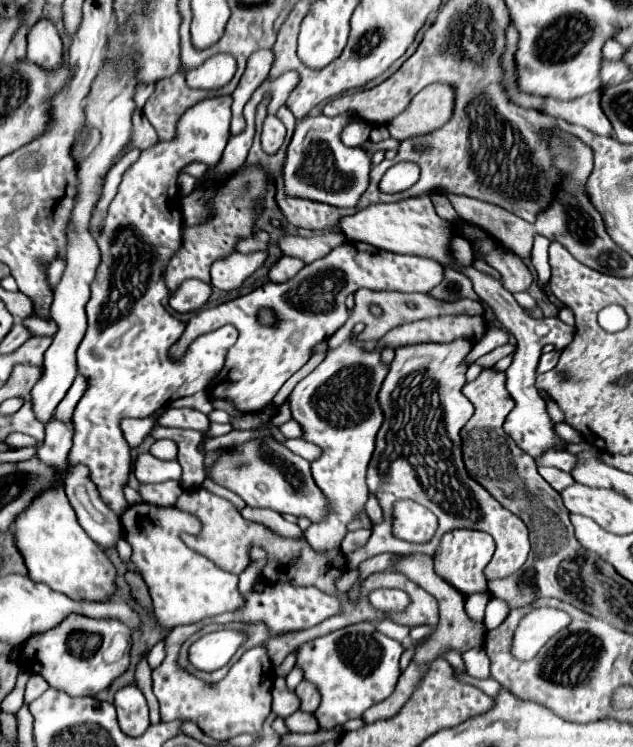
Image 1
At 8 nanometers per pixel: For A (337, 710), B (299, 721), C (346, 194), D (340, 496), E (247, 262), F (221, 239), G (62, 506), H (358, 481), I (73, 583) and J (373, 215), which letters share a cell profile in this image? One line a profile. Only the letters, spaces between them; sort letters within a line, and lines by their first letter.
A
B
C
D H
E
F
G I
J

